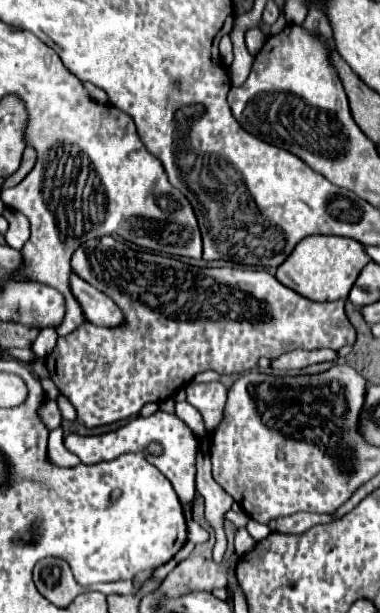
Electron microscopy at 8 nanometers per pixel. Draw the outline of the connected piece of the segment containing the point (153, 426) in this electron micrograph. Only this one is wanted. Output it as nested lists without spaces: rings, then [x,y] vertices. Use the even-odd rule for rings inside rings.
[[[159,409],[148,417],[137,417],[137,423],[127,423],[127,425],[119,427],[117,431],[109,431],[103,435],[85,437],[85,435],[71,433],[65,437],[65,445],[71,453],[75,453],[87,465],[99,463],[99,461],[111,461],[129,451],[143,453],[147,457],[147,461],[153,463],[171,481],[171,485],[177,491],[181,501],[191,501],[195,497],[195,459],[197,459],[197,451],[199,451],[199,437],[173,413],[165,413]],[[151,443],[161,445],[159,455],[147,453],[147,447]]]

